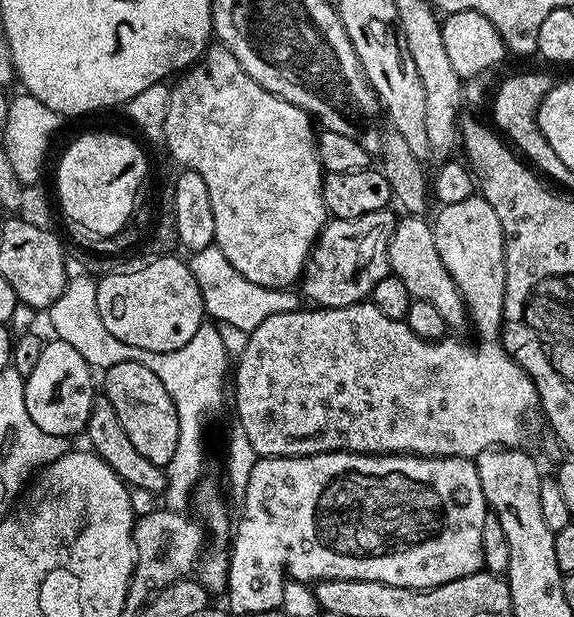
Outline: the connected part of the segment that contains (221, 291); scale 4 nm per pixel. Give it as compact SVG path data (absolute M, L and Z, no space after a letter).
M217 246L190 253L189 267L201 290L204 313L212 321L220 325L228 324L242 334L250 334L257 326L261 326L261 322L265 322L265 318L273 318L273 314L293 312L300 307L300 297L296 293L295 297L294 291L266 288L257 282L249 282L249 278L245 278L245 274L241 274L241 270L237 270Z

